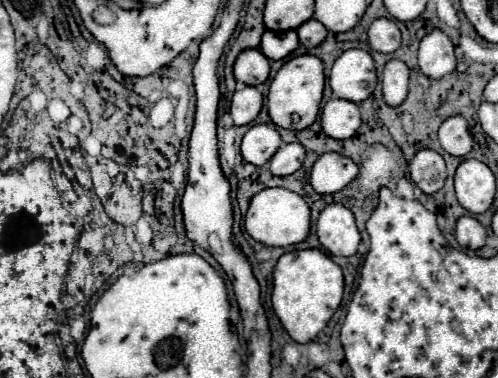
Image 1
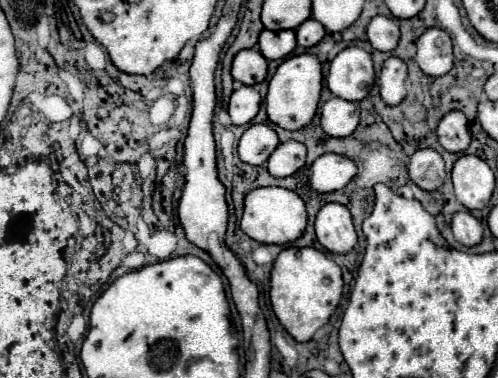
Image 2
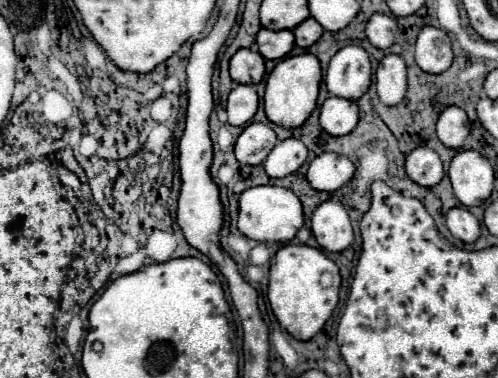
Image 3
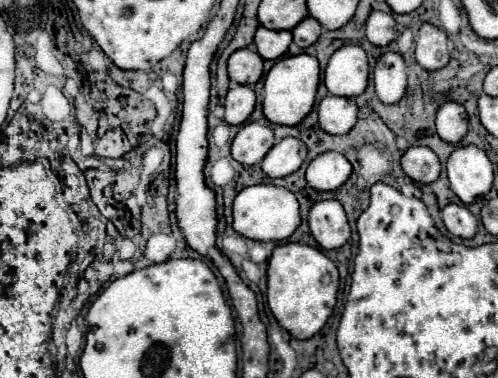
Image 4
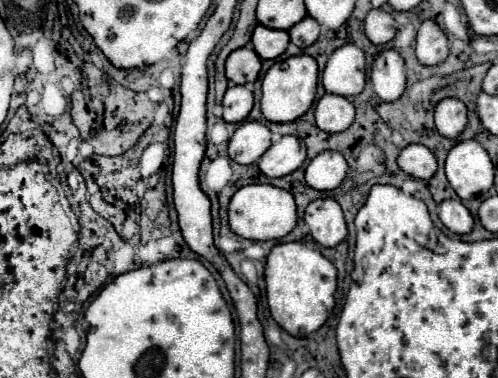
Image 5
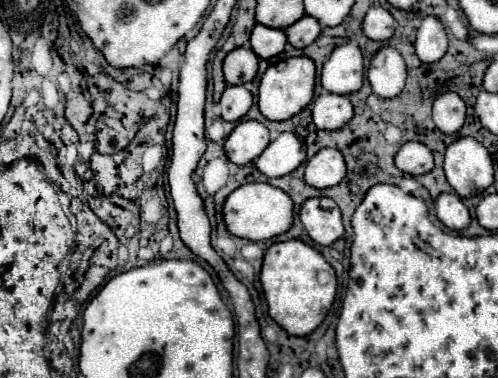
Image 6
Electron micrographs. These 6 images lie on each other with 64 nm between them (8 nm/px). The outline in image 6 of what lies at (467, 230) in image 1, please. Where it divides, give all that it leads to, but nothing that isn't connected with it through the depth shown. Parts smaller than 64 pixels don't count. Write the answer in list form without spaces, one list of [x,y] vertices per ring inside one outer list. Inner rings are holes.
[[[440,194],[436,198],[436,216],[446,228],[452,230],[464,230],[470,224],[470,212],[458,194]]]

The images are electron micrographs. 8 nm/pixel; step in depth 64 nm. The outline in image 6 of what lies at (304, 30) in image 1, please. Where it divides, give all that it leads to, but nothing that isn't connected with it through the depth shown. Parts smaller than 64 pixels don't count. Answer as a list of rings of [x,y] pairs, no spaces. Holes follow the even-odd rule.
[[[302,16],[296,24],[288,26],[284,34],[288,36],[288,44],[294,48],[306,48],[320,36],[320,22],[312,16]]]

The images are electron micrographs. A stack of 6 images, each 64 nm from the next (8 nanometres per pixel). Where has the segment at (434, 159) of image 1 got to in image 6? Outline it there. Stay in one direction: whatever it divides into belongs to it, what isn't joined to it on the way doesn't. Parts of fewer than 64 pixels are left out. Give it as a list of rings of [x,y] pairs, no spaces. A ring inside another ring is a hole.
[[[406,142],[400,146],[400,150],[394,158],[394,164],[398,170],[402,170],[406,174],[420,176],[434,168],[434,158],[432,158],[432,152],[424,144]]]

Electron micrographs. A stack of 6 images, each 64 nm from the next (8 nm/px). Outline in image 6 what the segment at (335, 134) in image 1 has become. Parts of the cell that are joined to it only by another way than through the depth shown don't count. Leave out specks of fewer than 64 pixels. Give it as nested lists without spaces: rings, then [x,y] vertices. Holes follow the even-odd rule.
[[[322,92],[312,104],[312,120],[320,130],[338,130],[352,118],[352,104],[346,96]]]

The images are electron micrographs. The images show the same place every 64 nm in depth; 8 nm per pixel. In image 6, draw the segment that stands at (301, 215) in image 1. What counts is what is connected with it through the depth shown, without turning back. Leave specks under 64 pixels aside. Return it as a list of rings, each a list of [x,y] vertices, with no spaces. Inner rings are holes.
[[[254,182],[254,184],[244,184],[236,188],[226,198],[222,214],[224,214],[224,224],[230,234],[258,242],[258,240],[268,240],[272,236],[284,234],[292,226],[292,216],[294,216],[292,210],[294,210],[294,204],[290,196],[284,194],[280,188],[274,188],[264,182]]]

